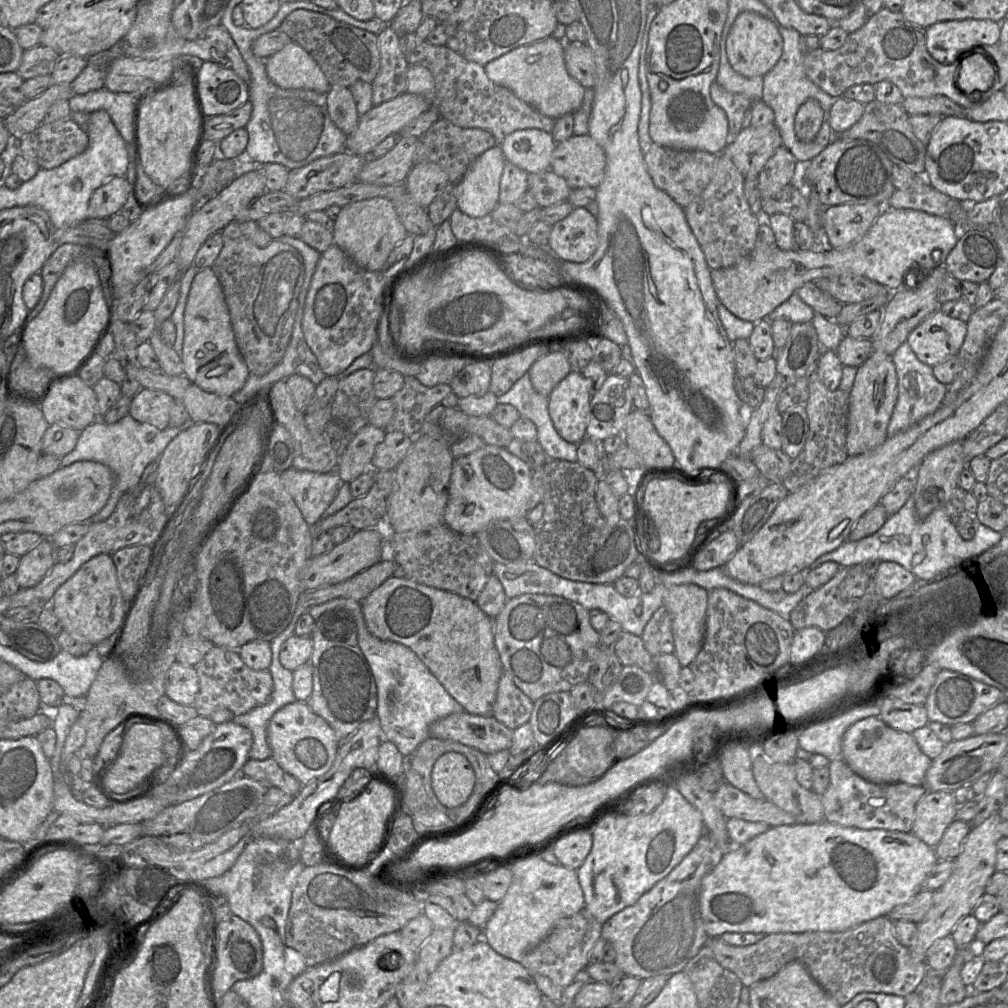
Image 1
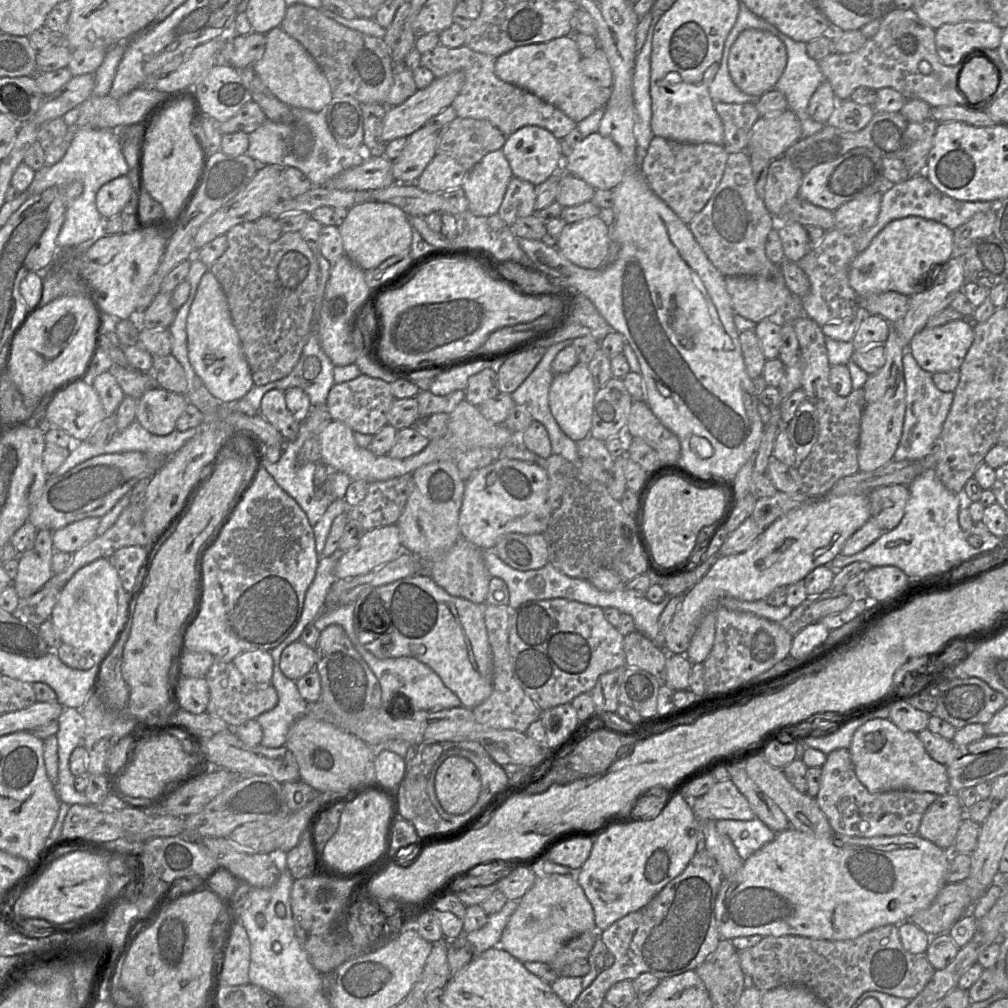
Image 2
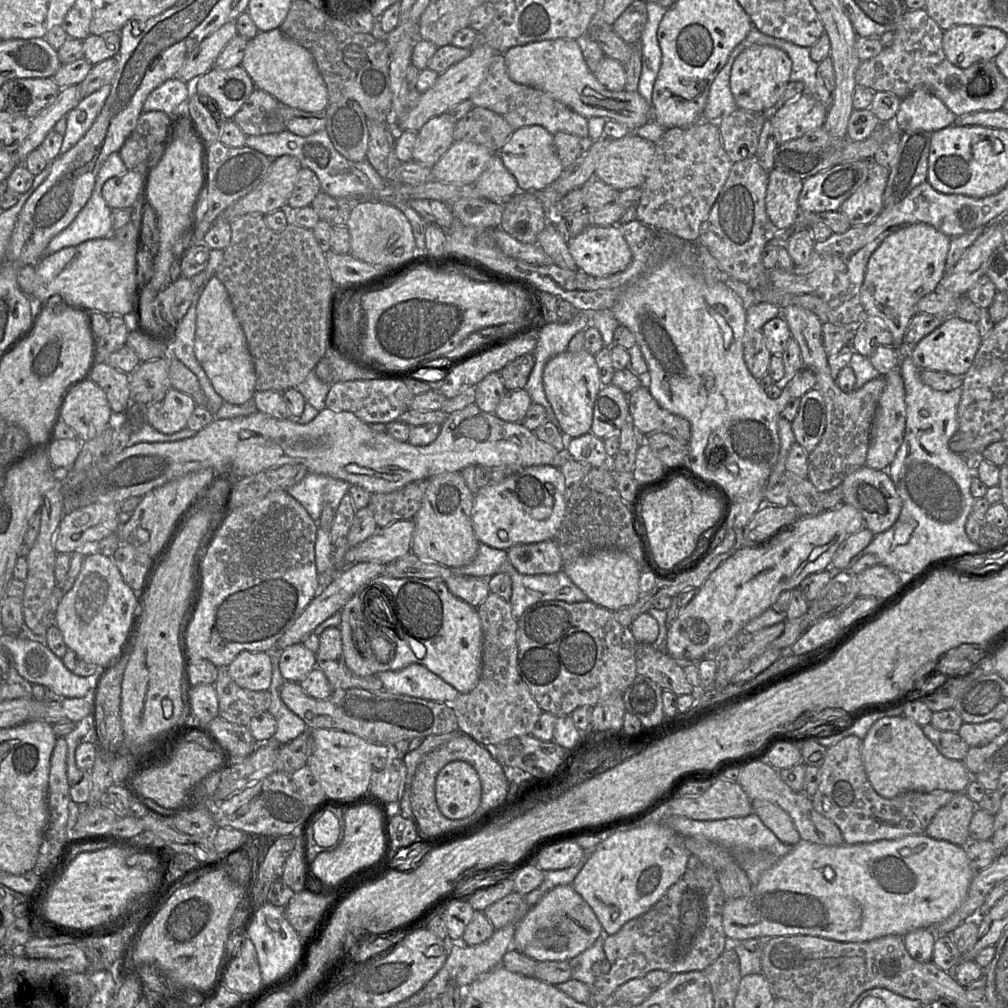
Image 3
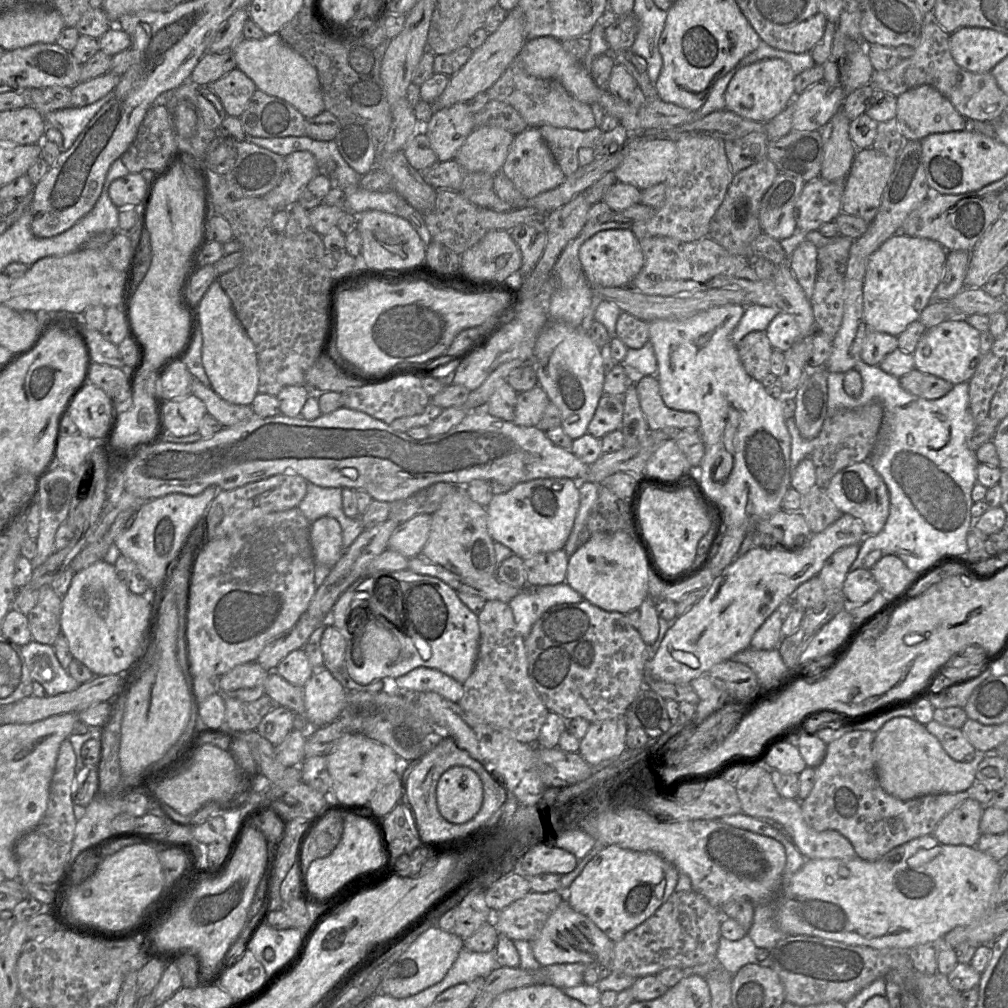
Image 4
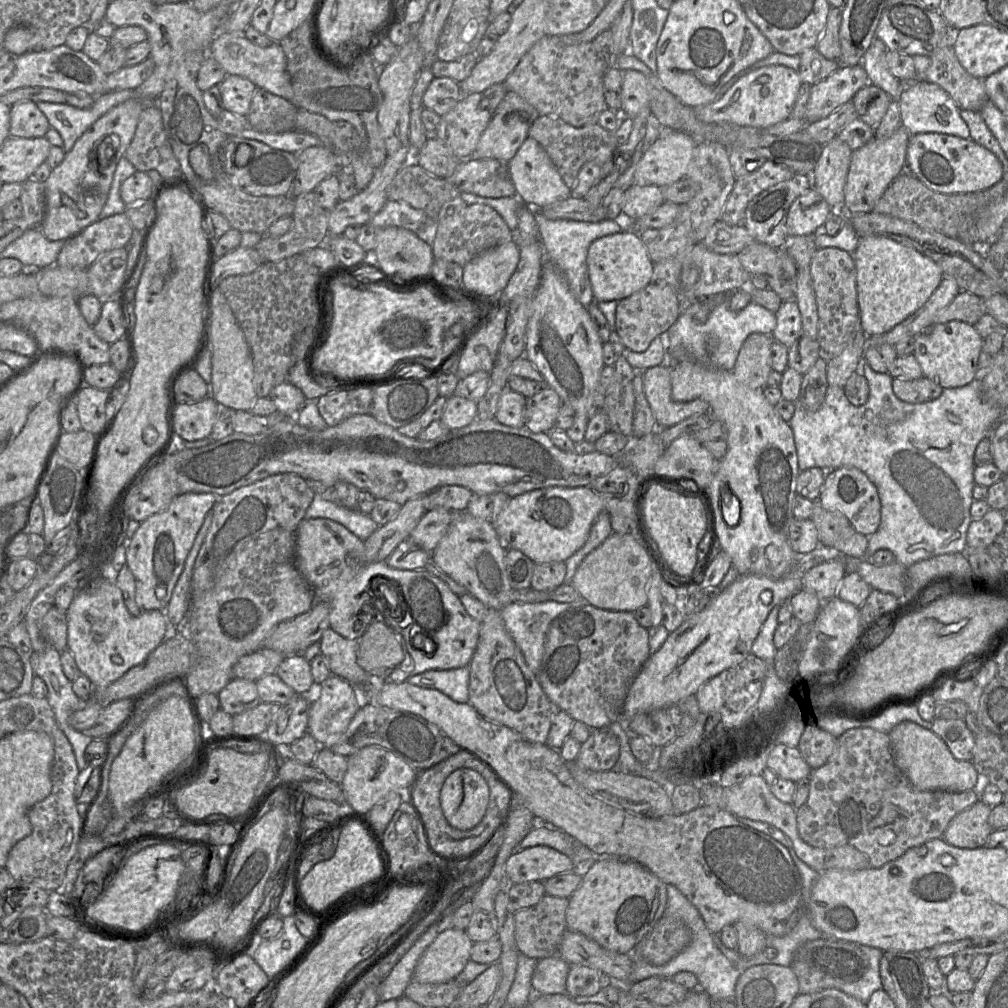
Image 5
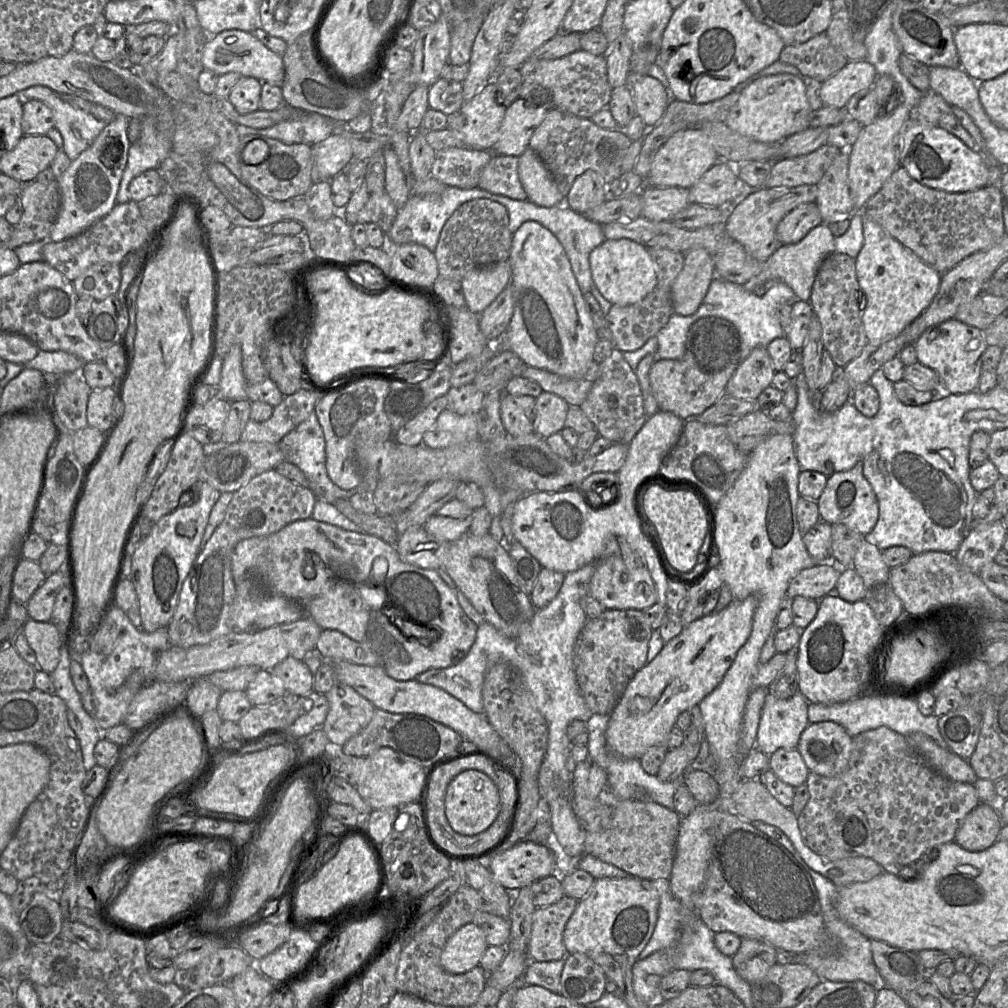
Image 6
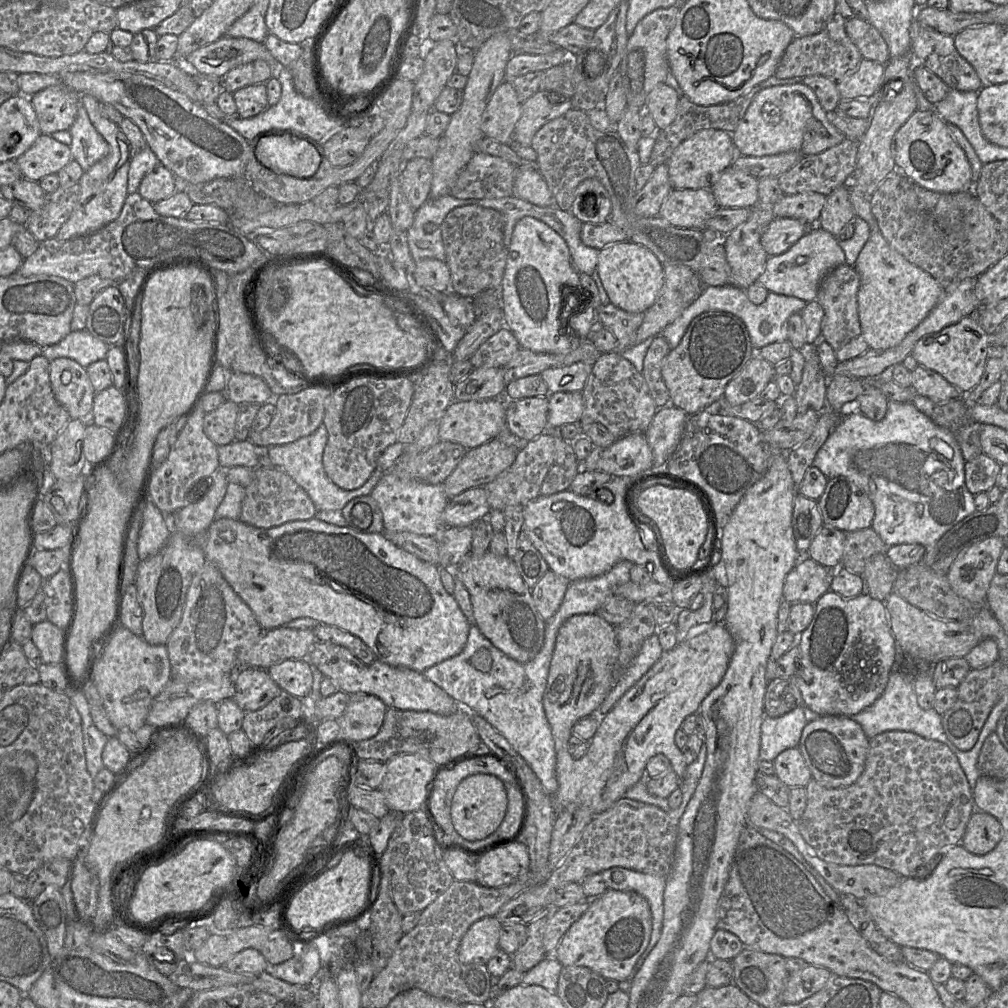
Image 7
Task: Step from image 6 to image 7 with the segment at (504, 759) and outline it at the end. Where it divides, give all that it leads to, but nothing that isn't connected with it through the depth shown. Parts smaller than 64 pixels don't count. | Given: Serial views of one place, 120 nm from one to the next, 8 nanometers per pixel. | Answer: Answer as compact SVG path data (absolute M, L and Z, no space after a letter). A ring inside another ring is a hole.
M316 641L308 653L307 660L317 667L324 677L330 678L339 690L347 694L364 693L376 696L388 708L429 711L447 716L455 713L461 707L421 672L408 668L392 667L377 659L366 665L347 648L339 645Z

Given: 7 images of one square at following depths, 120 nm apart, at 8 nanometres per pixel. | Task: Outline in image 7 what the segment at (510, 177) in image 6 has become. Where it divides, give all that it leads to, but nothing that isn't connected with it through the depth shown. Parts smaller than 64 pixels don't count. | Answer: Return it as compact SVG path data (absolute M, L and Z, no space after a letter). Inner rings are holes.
M516 167L513 196L540 207L554 205L552 193L545 179L539 171L530 168Z

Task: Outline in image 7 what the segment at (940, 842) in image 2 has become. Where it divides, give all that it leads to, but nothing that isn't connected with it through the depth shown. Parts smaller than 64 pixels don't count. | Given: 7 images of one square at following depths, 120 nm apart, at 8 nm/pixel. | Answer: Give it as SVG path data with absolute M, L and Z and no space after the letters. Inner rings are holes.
M975 810L959 845L974 855L982 856L991 852L1001 841L1002 836L1002 826L995 817Z

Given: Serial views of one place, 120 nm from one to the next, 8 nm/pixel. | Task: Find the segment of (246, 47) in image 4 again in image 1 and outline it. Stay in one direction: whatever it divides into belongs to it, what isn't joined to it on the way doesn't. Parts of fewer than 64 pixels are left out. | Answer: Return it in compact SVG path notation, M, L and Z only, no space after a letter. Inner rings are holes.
M290 41L265 60L269 79L284 89L309 89L328 93L330 84L313 57L300 45Z

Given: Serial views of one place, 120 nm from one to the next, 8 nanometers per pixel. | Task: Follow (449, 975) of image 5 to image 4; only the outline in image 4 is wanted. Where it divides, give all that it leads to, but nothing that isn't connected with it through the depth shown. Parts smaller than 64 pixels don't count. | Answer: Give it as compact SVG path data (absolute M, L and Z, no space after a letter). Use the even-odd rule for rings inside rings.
M438 927L429 928L418 936L389 968L379 985L380 993L401 999L439 983L463 948L465 948L464 939L454 932L446 932Z

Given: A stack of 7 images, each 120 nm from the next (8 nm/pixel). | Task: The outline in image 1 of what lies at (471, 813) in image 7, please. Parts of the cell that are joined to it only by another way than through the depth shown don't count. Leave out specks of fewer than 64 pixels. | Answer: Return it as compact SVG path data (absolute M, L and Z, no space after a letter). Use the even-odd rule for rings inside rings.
M447 752L434 763L431 785L438 801L446 808L463 805L473 792L474 770L465 756Z

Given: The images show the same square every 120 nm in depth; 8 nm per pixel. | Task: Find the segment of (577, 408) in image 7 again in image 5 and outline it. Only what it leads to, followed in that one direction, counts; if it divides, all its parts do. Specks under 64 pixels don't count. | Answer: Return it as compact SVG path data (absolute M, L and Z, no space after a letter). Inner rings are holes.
M544 386L539 393L526 399L524 426L533 433L550 433L561 404L560 396L552 388Z

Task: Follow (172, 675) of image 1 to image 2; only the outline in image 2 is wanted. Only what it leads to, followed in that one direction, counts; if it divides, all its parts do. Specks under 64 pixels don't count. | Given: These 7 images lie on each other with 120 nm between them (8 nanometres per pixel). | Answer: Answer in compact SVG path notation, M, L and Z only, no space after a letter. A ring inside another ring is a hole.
M181 672L174 676L174 704L192 714L206 712L210 692L205 678L187 678Z

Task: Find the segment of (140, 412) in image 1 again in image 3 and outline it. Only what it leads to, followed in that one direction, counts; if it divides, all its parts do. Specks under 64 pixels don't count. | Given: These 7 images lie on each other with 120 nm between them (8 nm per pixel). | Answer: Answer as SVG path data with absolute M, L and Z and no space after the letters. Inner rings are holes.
M170 388L161 401L139 404L142 406L143 422L164 434L173 434L186 428L196 405L190 395L174 388Z

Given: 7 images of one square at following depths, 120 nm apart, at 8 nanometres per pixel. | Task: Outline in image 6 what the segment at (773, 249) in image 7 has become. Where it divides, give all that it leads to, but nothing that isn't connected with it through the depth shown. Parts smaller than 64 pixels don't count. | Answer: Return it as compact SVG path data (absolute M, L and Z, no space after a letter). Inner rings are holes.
M816 202L800 204L778 223L776 237L781 245L796 244L822 223Z

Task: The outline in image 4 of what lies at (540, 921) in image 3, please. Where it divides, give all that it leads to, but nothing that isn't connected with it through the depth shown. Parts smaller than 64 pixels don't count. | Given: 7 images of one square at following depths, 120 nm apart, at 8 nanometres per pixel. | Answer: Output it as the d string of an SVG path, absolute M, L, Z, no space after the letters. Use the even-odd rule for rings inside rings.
M566 899L547 919L538 937L530 943L541 967L558 963L584 963L610 968L614 950L614 942L587 916L576 912Z

